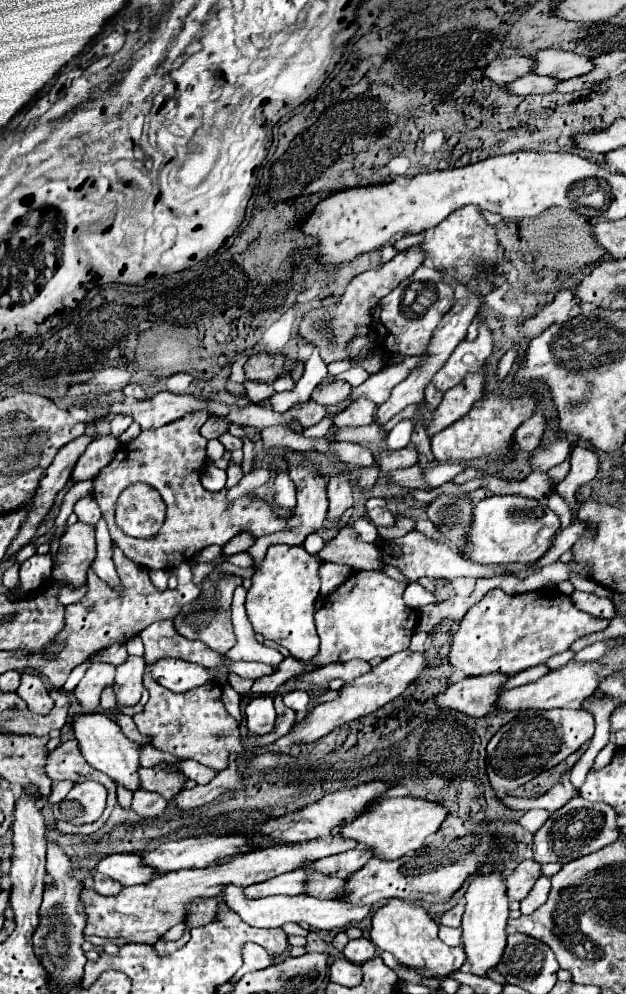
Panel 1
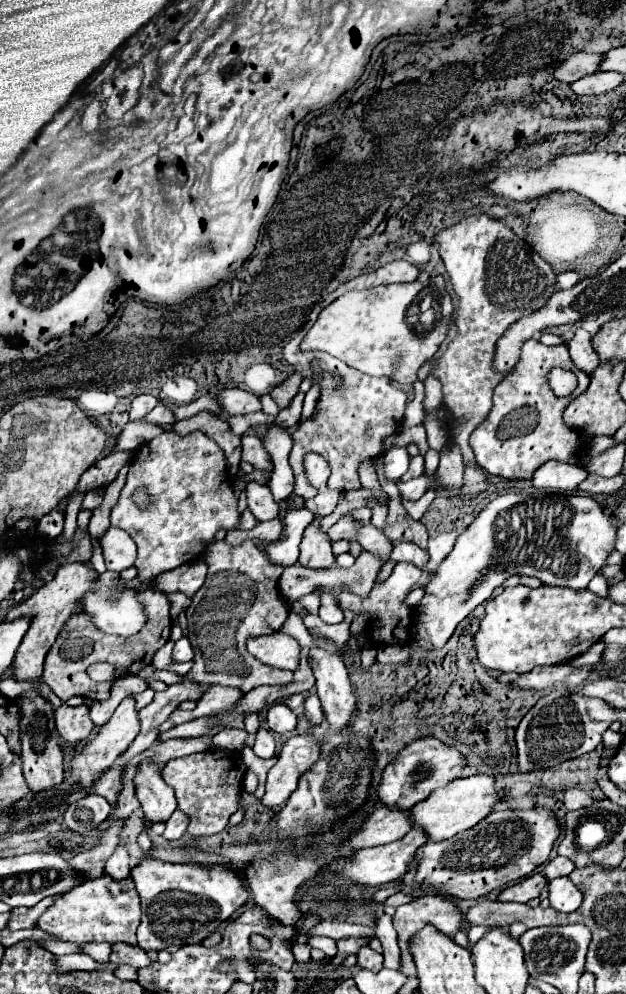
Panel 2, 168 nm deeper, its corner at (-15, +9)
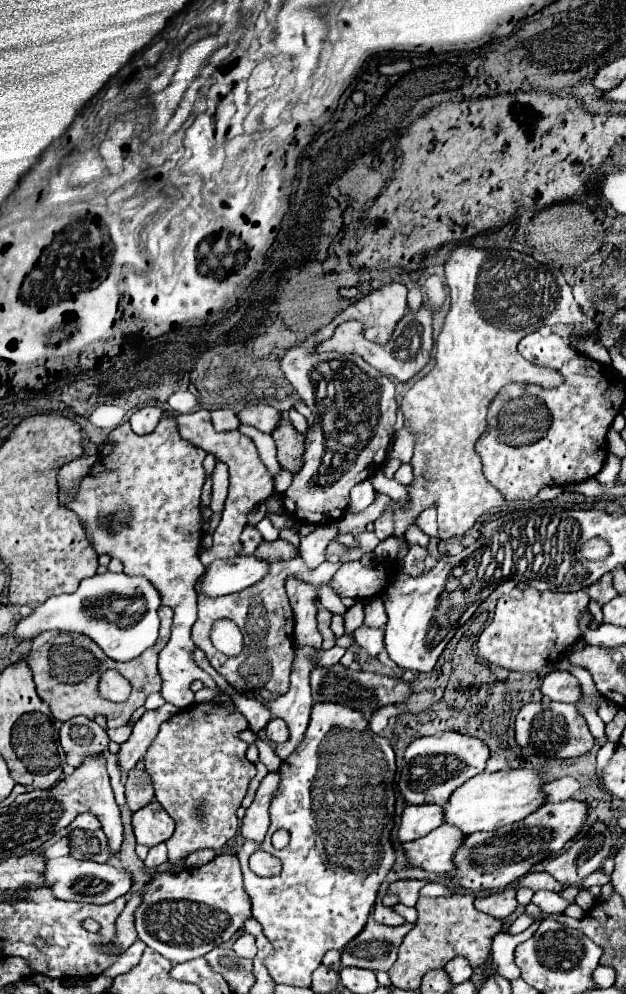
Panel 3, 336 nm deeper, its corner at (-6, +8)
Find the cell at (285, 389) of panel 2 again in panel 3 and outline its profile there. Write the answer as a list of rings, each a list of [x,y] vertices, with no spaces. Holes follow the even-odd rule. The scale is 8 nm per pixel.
[[[281,412],[279,428],[271,434],[277,444],[277,460],[285,470],[295,470],[301,466],[301,450],[303,450],[303,436],[293,428],[287,412]]]

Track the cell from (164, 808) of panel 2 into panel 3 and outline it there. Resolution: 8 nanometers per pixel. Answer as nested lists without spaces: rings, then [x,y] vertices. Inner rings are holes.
[[[155,800],[145,804],[141,810],[137,810],[131,822],[133,822],[133,832],[137,836],[137,842],[145,846],[155,846],[157,842],[167,840],[175,828],[175,822]]]

